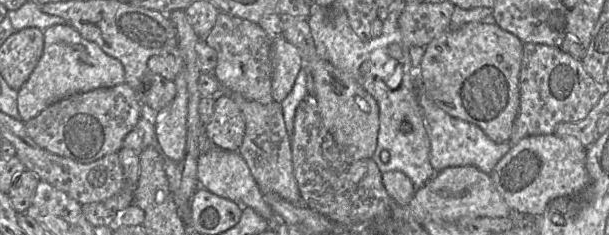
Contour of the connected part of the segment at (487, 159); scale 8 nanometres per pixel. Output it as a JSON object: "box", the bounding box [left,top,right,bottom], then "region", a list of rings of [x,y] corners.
{"box":[409,47,512,174],"region":[[[409,47],[413,71],[417,75],[418,100],[422,107],[430,139],[431,165],[436,172],[453,166],[475,166],[482,172],[490,174],[498,161],[509,151],[512,144],[509,142],[494,142],[480,127],[471,122],[450,116],[431,100],[423,89],[418,77],[418,68],[424,52],[424,47]]]}

